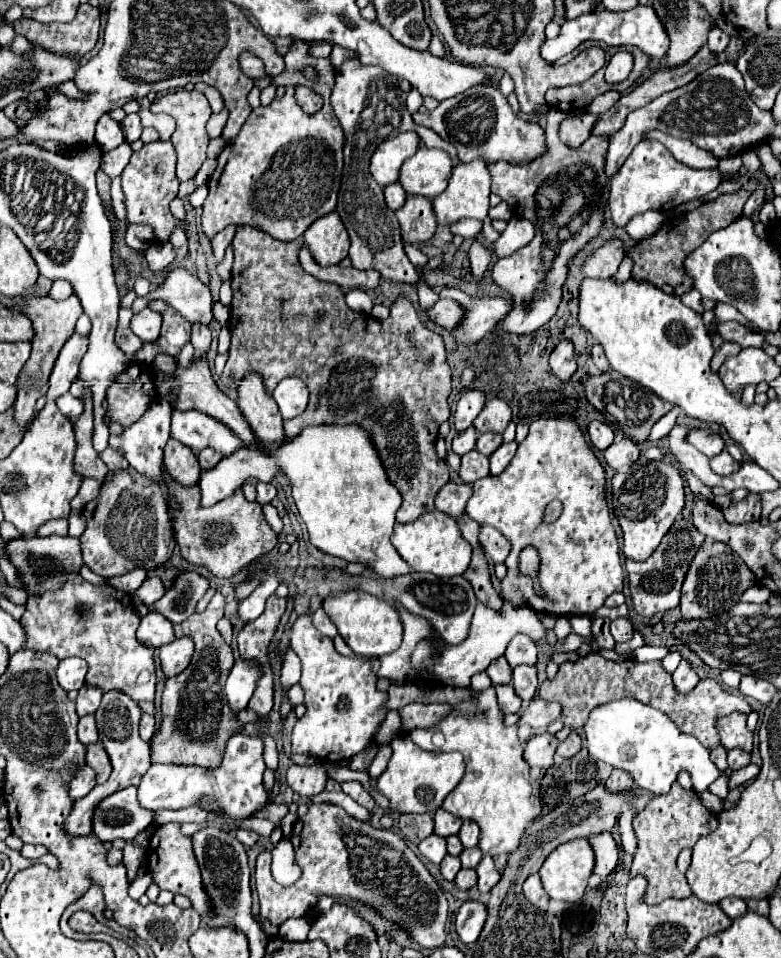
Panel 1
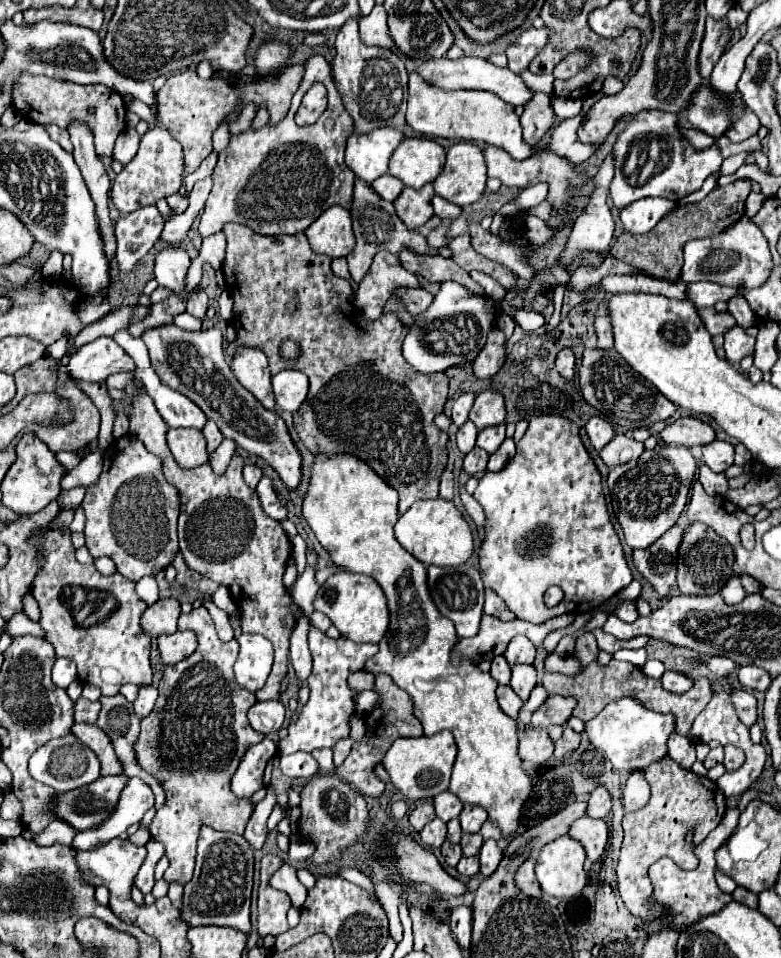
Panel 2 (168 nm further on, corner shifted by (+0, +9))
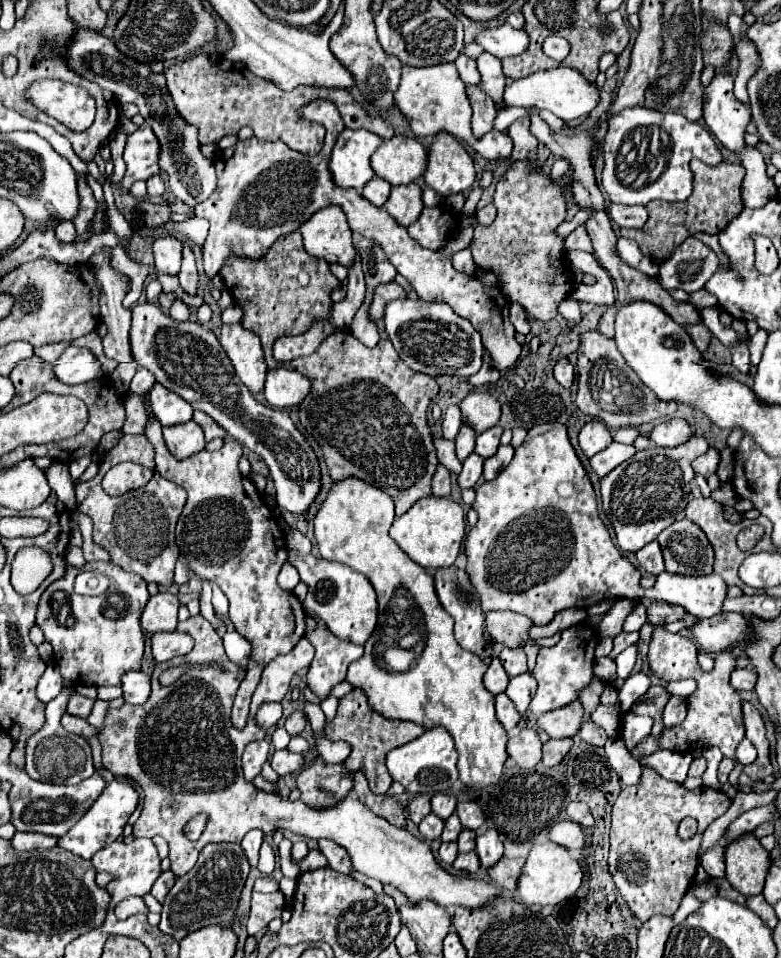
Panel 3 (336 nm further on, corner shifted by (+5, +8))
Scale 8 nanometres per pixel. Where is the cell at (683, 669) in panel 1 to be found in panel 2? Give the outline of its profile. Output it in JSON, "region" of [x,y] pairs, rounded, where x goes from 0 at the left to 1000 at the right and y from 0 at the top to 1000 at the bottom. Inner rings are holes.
{"region":[[[853,700],[848,705],[848,717],[860,721],[860,723],[876,723],[889,715],[889,711],[883,707],[878,707],[871,700]]]}

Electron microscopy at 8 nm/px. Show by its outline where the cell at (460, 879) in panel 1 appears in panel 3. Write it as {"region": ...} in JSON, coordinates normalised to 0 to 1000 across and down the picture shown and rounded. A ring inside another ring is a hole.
{"region":[[[598,889],[598,891],[588,891],[585,898],[580,900],[580,906],[583,908],[593,908],[593,910],[611,910],[613,908],[613,896],[611,896],[611,889]]]}

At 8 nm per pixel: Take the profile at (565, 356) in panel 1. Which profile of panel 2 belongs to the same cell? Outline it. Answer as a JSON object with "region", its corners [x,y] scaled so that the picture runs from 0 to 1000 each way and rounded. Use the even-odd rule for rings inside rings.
{"region":[[[720,364],[712,373],[712,387],[722,394],[722,396],[732,396],[735,394],[735,368],[732,364]]]}

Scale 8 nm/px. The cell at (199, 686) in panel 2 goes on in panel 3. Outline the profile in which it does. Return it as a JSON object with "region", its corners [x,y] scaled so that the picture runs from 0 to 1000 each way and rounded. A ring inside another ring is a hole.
{"region":[[[255,641],[245,643],[237,649],[227,651],[229,660],[247,664],[250,674],[242,683],[222,687],[216,691],[201,693],[193,704],[193,727],[181,737],[157,735],[152,741],[140,741],[134,758],[127,764],[132,779],[132,800],[145,808],[168,810],[181,818],[186,827],[183,846],[170,860],[170,873],[196,875],[198,871],[209,873],[216,879],[219,908],[227,914],[239,912],[260,883],[283,881],[283,879],[309,879],[311,873],[329,864],[339,873],[352,866],[370,866],[375,871],[391,873],[396,877],[421,875],[439,883],[457,910],[465,910],[475,916],[483,916],[490,923],[508,925],[526,942],[554,939],[562,946],[595,946],[595,948],[618,948],[631,939],[641,937],[641,927],[606,916],[590,916],[570,910],[547,879],[531,875],[524,866],[511,866],[498,862],[498,858],[470,846],[467,839],[447,827],[431,841],[401,843],[385,835],[373,837],[357,833],[350,827],[334,827],[321,816],[314,816],[309,802],[309,787],[316,775],[337,772],[339,762],[329,756],[327,745],[339,733],[360,733],[370,720],[370,712],[378,701],[393,697],[401,689],[401,674],[388,666],[367,685],[355,685],[339,697],[329,722],[324,724],[324,737],[319,754],[311,762],[301,762],[296,756],[296,737],[301,722],[314,708],[298,691],[293,691],[283,664],[275,656]],[[242,691],[247,697],[227,710],[222,716],[204,716],[204,704],[219,695]],[[260,691],[280,691],[288,699],[278,697],[250,697]],[[252,848],[268,852],[265,864],[252,879],[245,879],[234,871],[234,862]]]}

